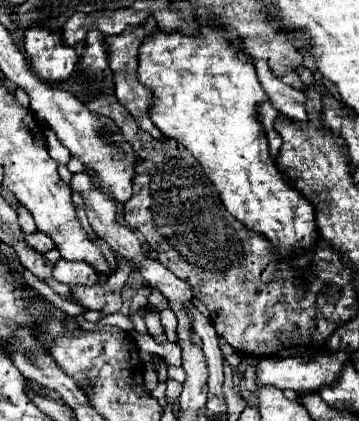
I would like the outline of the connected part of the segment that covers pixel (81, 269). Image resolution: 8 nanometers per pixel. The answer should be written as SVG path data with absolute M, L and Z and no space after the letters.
M58 259L52 275L56 281L66 283L68 287L72 287L74 283L82 283L82 285L96 285L100 275L96 273L96 269L90 263L84 261L66 261L66 259Z

